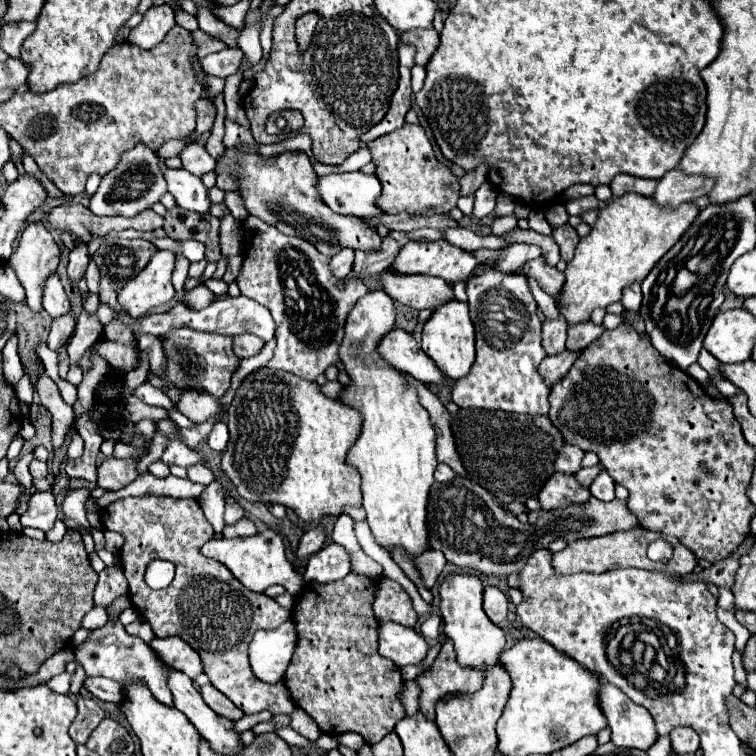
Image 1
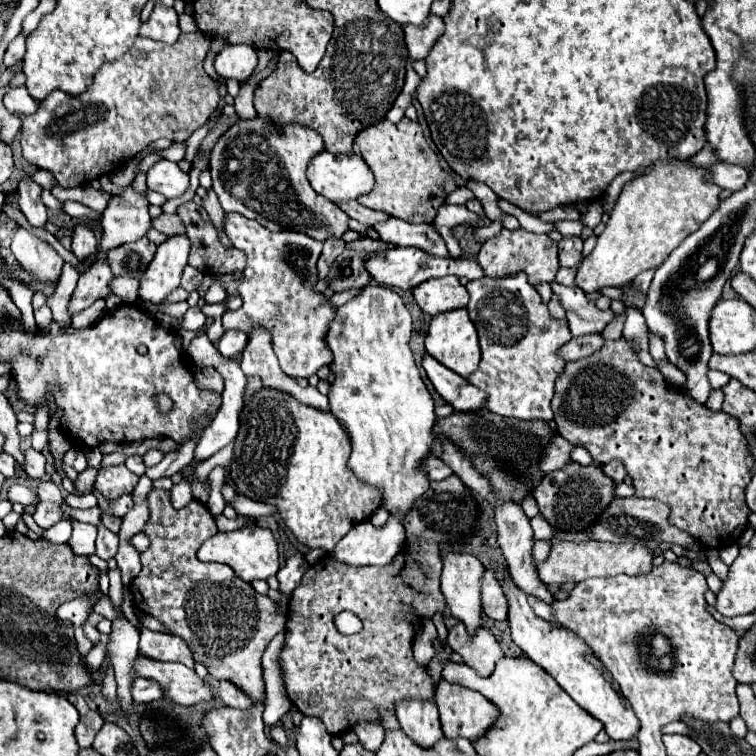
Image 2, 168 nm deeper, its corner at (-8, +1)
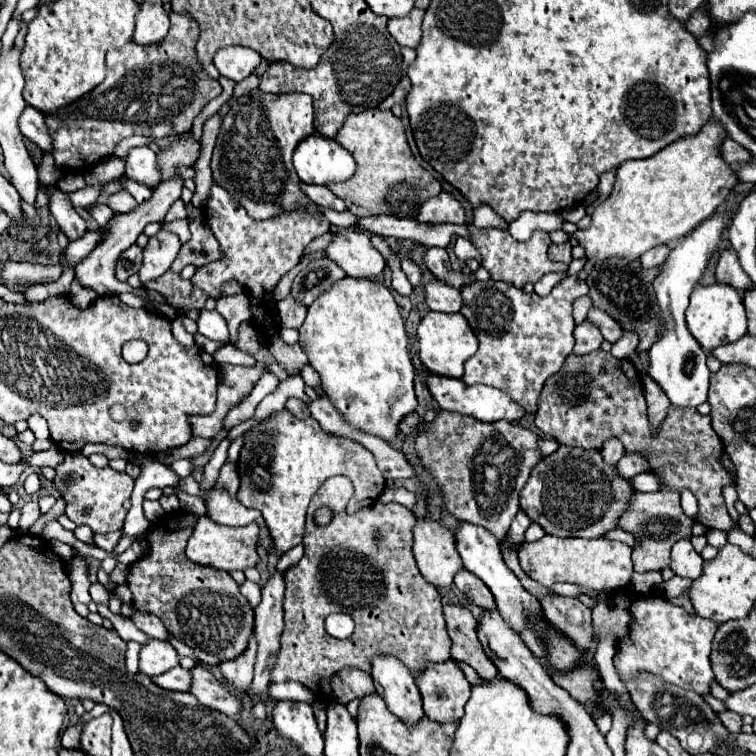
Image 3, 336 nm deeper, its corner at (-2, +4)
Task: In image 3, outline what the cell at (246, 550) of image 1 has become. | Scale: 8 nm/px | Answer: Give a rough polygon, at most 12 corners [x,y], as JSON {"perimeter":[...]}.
{"perimeter":[[201,516],[185,554],[227,572],[259,562],[259,526]]}

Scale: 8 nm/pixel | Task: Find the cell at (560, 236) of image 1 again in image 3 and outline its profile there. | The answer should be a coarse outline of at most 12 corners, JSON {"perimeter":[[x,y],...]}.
{"perimeter":[[549,244],[549,260],[569,264],[571,244]]}

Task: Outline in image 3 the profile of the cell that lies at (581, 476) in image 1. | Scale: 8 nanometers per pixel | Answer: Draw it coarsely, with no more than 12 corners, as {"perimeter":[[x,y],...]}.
{"perimeter":[[607,440],[601,448],[605,464],[615,466],[625,448],[619,440]]}

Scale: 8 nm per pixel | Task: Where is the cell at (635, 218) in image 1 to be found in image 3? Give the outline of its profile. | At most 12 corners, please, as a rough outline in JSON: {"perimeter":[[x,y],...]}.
{"perimeter":[[709,122],[621,164],[591,226],[593,264],[687,236],[737,184]]}

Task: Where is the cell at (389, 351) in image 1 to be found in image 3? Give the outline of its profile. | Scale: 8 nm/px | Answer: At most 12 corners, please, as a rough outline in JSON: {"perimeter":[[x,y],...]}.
{"perimeter":[[429,374],[443,410],[481,422],[525,414],[501,390]]}

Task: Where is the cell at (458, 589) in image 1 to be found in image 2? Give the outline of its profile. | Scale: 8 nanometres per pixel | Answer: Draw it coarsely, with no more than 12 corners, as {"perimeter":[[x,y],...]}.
{"perimeter":[[469,553],[441,555],[441,593],[467,631],[481,627],[479,581]]}

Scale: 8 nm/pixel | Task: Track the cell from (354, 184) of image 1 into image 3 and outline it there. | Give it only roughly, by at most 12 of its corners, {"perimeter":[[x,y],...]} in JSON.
{"perimeter":[[309,136],[293,166],[305,184],[349,180],[355,158],[335,140]]}

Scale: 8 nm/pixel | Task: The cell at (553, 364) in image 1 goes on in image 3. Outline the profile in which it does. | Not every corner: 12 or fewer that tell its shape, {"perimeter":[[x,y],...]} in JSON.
{"perimeter":[[585,320],[575,328],[573,354],[599,350],[603,336]]}

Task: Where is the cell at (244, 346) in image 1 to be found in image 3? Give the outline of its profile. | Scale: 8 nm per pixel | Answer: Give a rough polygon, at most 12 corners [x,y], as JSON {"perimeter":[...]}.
{"perimeter":[[201,310],[197,330],[227,344],[229,328],[219,312]]}

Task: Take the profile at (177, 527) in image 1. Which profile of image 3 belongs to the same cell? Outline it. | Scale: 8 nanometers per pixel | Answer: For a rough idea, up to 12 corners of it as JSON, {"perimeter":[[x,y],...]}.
{"perimeter":[[177,514],[129,568],[135,610],[209,668],[255,612],[229,572],[187,560]]}

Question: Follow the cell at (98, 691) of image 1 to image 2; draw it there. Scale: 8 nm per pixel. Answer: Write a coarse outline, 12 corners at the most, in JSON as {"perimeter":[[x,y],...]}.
{"perimeter":[[135,679],[133,701],[163,699],[163,687],[153,679]]}

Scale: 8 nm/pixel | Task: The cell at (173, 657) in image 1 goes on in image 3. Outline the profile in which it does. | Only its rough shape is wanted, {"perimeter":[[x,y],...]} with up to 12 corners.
{"perimeter":[[147,638],[139,656],[141,674],[157,676],[179,666],[169,642]]}

